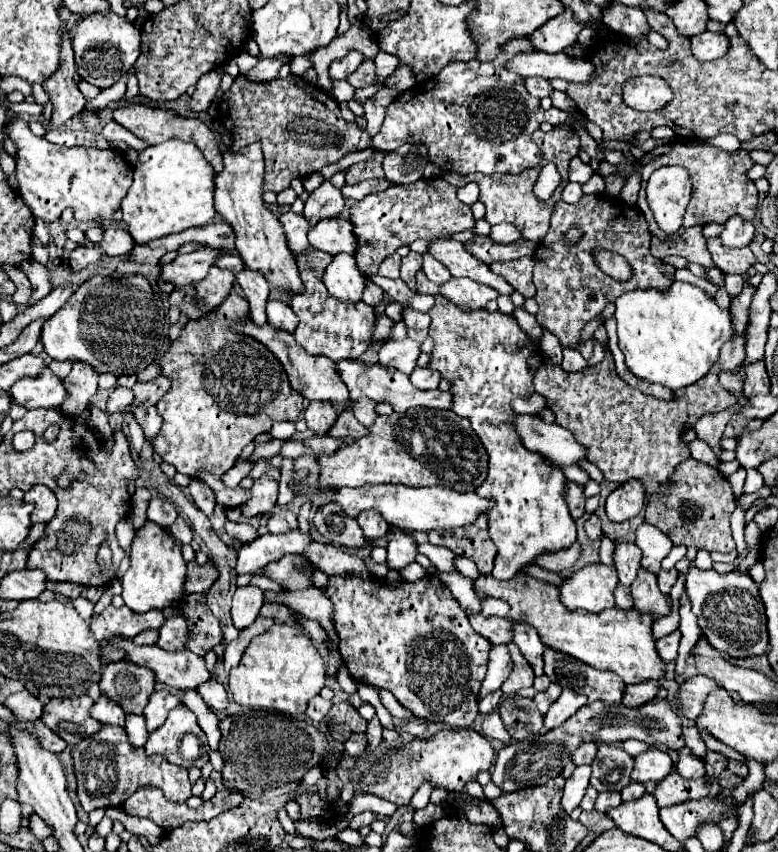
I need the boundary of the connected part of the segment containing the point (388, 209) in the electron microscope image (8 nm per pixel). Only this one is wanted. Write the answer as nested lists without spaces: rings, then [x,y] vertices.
[[[436,177],[430,181],[420,179],[412,185],[392,185],[386,191],[366,195],[350,209],[350,223],[354,225],[356,241],[360,241],[360,249],[354,253],[358,269],[370,277],[378,273],[380,263],[398,247],[410,245],[416,239],[450,237],[452,233],[472,229],[474,217],[470,207],[456,197],[456,187]]]

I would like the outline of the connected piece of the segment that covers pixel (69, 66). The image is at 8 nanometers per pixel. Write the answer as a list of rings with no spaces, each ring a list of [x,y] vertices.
[[[60,7],[58,11],[60,11],[60,19],[64,21],[64,57],[60,57],[60,69],[52,77],[48,77],[48,81],[44,81],[42,87],[54,107],[52,123],[62,125],[84,109],[86,99],[78,91],[78,73],[76,73],[72,41],[70,41],[70,29],[78,23],[80,17],[76,17],[76,13],[68,11],[66,7]]]

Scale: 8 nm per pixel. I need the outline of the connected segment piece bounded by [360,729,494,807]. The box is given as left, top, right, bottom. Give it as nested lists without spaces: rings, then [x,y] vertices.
[[[448,729],[438,731],[426,739],[414,739],[402,749],[394,749],[390,753],[378,753],[374,765],[362,771],[360,791],[372,793],[382,799],[388,799],[400,807],[408,805],[412,795],[418,791],[422,783],[432,783],[434,787],[442,787],[446,791],[462,791],[466,781],[476,779],[478,771],[490,769],[494,761],[494,749],[490,741],[476,733],[474,729]]]

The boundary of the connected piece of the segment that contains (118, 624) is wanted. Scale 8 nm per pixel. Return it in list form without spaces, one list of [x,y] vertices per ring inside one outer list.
[[[126,605],[116,609],[116,607],[106,607],[100,615],[94,615],[90,619],[90,629],[96,637],[96,641],[110,641],[116,635],[118,637],[136,637],[138,633],[146,629],[160,629],[164,623],[164,613],[162,611],[148,611],[148,613],[132,613]]]

